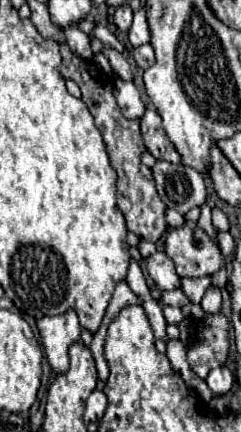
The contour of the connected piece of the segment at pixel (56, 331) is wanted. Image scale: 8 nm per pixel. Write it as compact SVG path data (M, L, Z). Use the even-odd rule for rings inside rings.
M69 310L63 316L47 316L37 322L47 362L57 374L67 372L69 346L81 338L81 326L77 314Z

